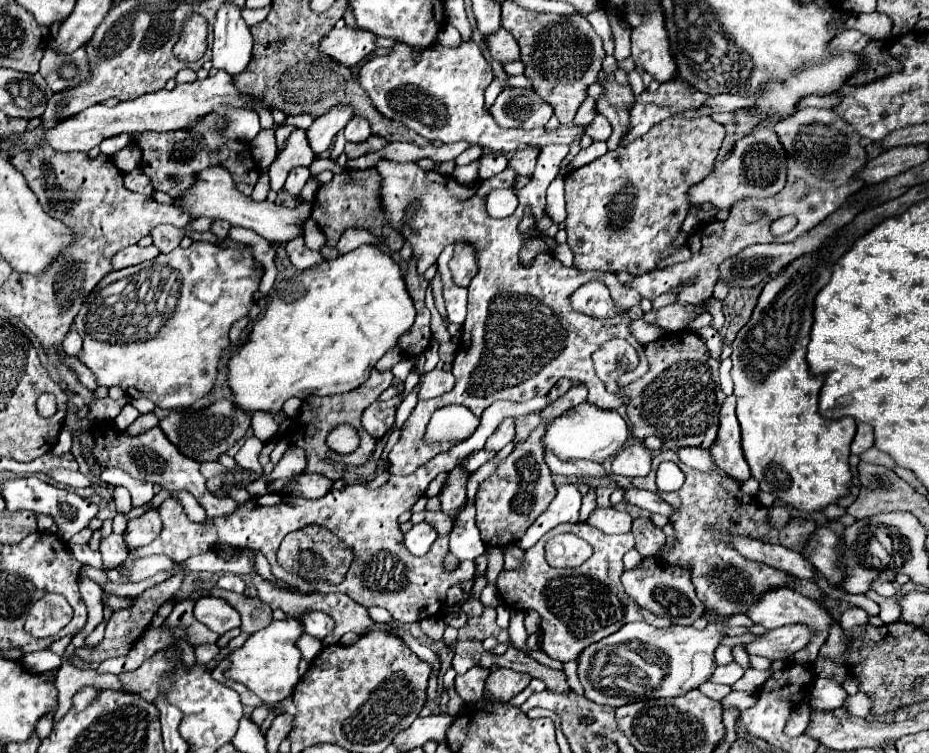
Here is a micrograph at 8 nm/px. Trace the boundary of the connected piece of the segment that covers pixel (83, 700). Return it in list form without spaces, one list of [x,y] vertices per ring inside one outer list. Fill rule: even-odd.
[[[91,685],[81,687],[81,689],[73,695],[73,709],[75,709],[75,711],[87,709],[87,707],[95,701],[95,697],[97,697],[99,693],[101,693],[101,689],[97,689],[97,687],[91,687]]]

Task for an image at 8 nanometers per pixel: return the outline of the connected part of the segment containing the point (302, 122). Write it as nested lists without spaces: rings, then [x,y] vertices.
[[[289,115],[282,124],[308,129],[313,123],[313,121],[314,119],[310,115],[298,115],[298,116]]]

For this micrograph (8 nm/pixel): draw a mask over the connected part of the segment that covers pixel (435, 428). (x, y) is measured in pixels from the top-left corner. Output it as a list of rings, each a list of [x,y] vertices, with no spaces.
[[[445,405],[431,415],[425,431],[425,443],[449,441],[459,443],[469,439],[479,427],[479,417],[463,405]]]

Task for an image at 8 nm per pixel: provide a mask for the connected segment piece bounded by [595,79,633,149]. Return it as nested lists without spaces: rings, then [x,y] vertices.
[[[599,79],[599,85],[603,87],[603,95],[595,99],[595,105],[597,113],[603,113],[613,127],[607,145],[609,149],[615,149],[629,127],[629,107],[633,105],[633,93],[629,85],[619,85],[613,79]]]

